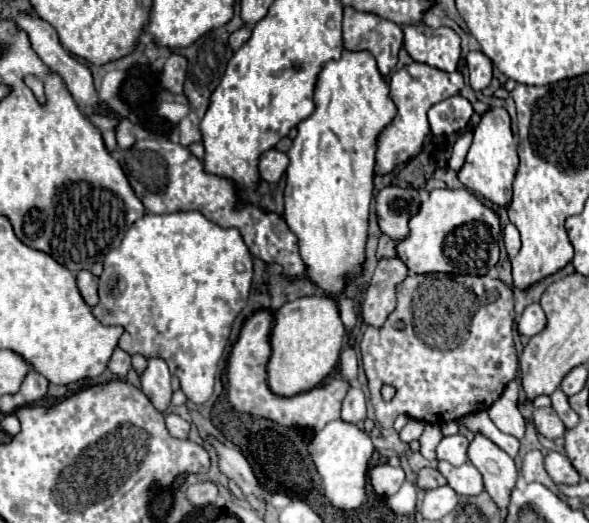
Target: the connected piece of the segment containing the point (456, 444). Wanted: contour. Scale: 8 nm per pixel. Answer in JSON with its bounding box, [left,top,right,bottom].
[436,434,468,466]

